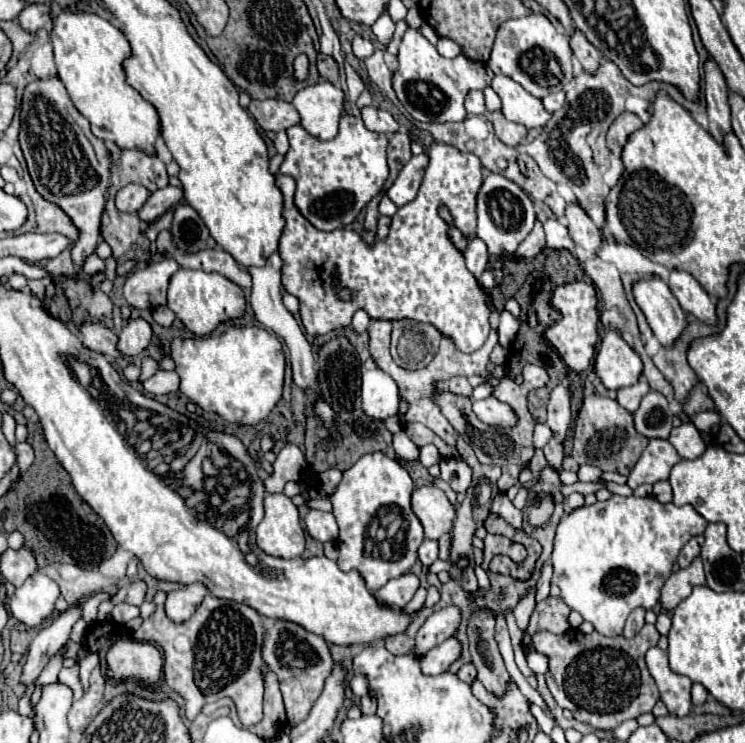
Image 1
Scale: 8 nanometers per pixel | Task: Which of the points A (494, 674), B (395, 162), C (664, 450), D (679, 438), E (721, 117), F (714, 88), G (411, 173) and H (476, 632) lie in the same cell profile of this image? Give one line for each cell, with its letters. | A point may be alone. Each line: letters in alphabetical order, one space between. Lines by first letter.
A H
B
C
D
E F
G

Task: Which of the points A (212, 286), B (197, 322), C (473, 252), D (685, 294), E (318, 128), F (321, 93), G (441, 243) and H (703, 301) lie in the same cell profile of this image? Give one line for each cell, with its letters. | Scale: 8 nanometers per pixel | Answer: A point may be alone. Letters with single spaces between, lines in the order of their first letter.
A B
C
D H
E F
G

